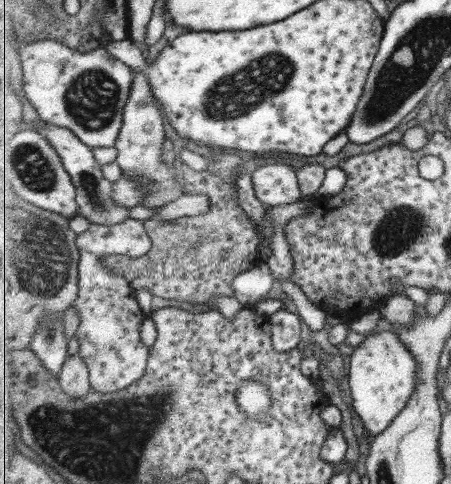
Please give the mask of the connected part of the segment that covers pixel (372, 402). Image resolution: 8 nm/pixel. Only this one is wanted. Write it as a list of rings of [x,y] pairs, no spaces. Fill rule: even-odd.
[[[394,330],[373,332],[366,337],[362,344],[355,347],[349,361],[348,390],[351,392],[351,410],[360,418],[364,429],[375,437],[385,432],[393,420],[407,407],[410,397],[417,387],[419,364],[409,348],[399,339]]]

